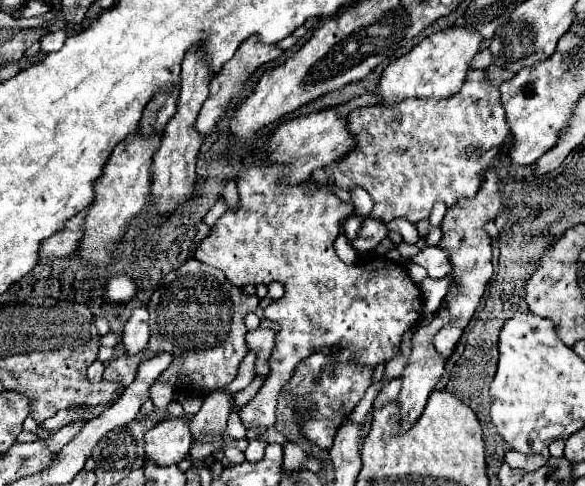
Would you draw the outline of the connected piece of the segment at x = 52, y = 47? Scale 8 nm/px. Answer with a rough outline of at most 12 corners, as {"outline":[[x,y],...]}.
{"outline":[[49,33],[41,39],[43,53],[57,51],[65,33]]}

